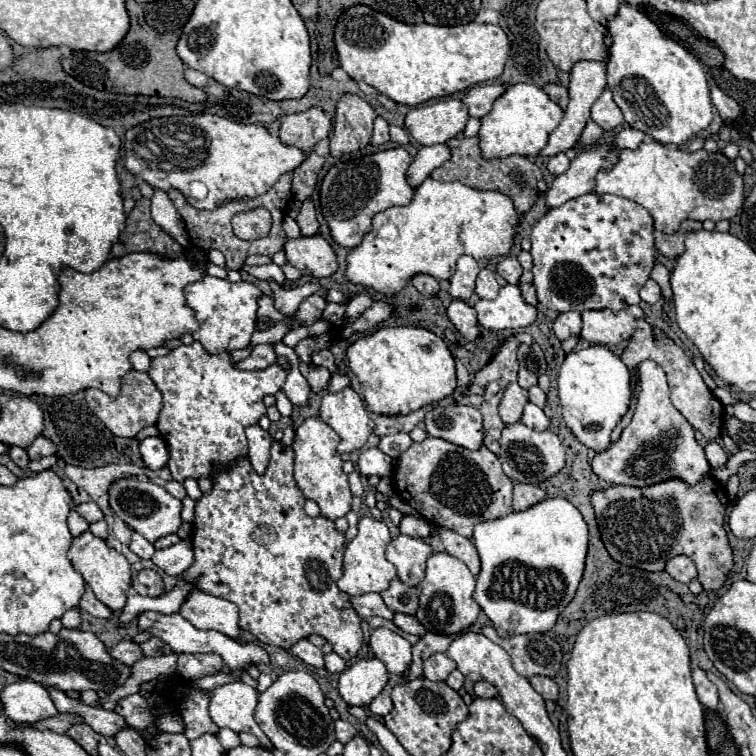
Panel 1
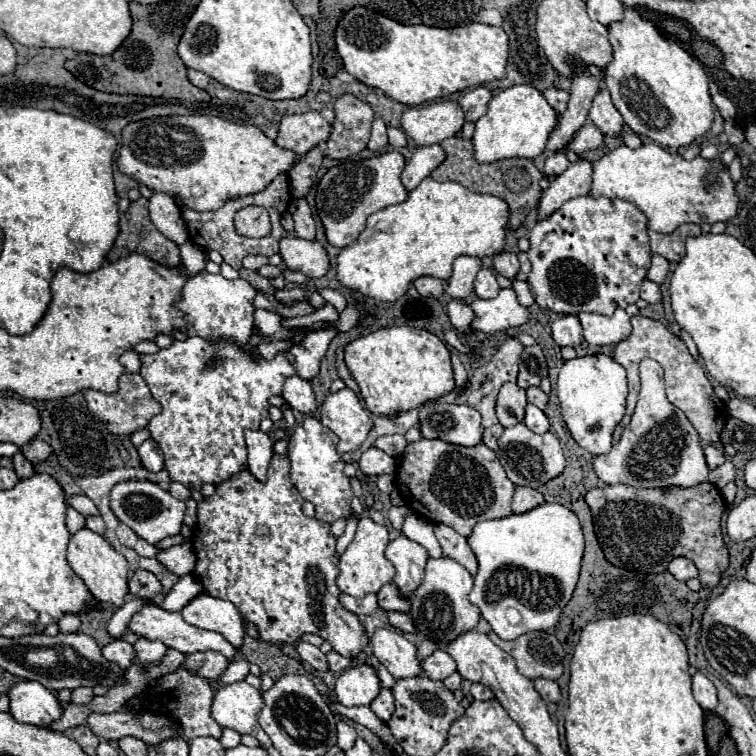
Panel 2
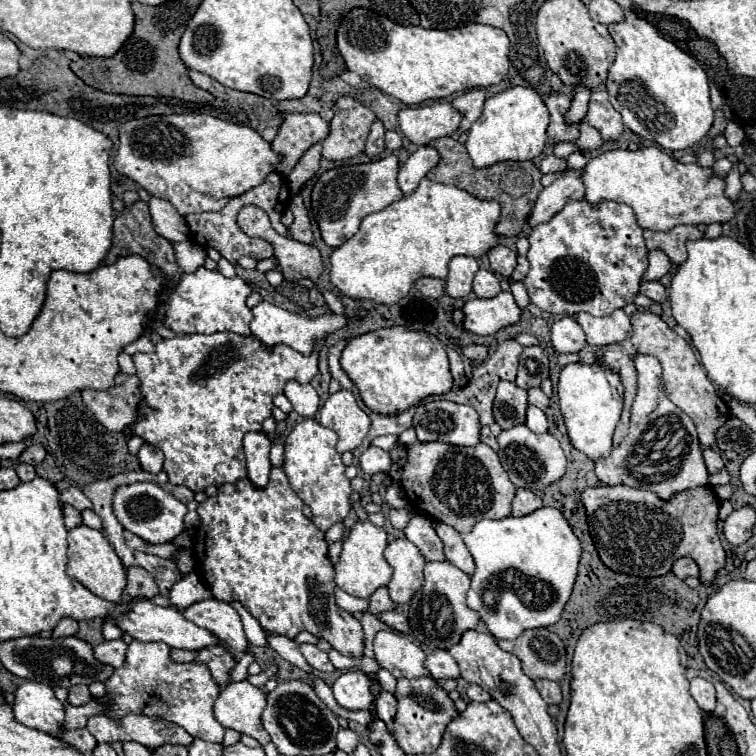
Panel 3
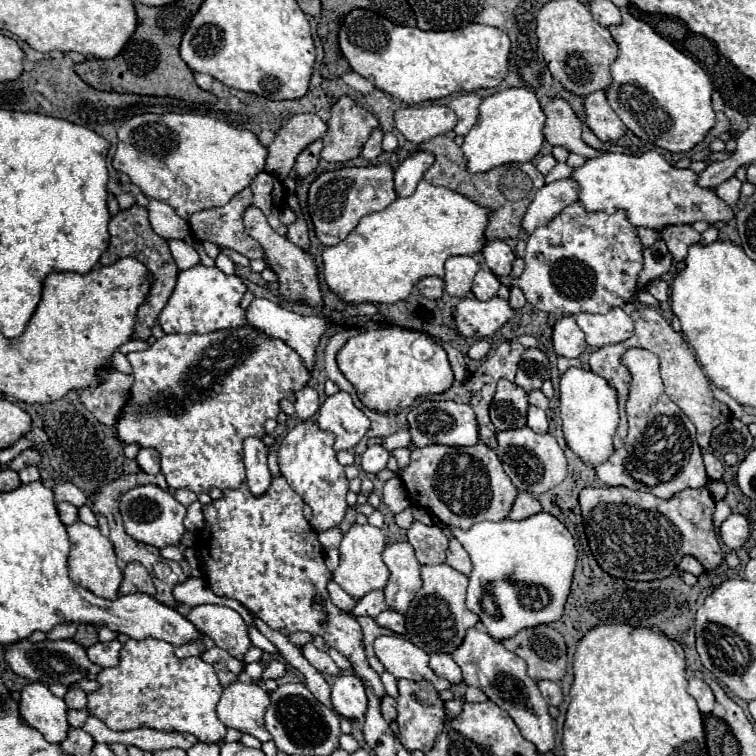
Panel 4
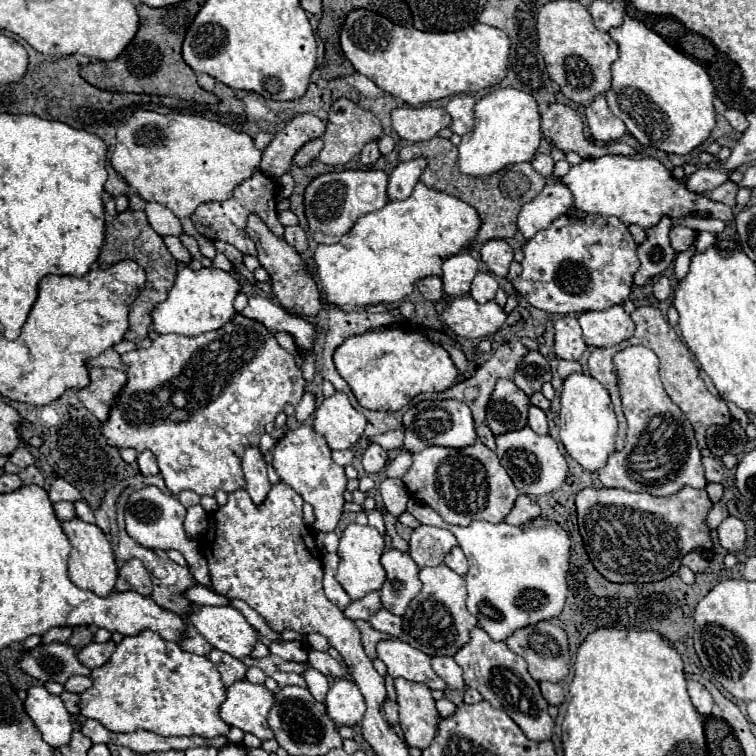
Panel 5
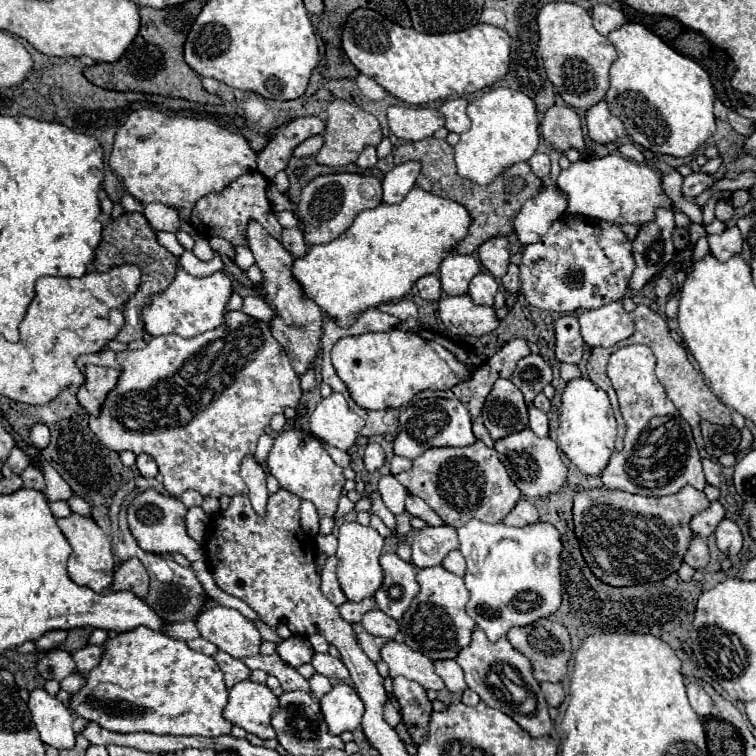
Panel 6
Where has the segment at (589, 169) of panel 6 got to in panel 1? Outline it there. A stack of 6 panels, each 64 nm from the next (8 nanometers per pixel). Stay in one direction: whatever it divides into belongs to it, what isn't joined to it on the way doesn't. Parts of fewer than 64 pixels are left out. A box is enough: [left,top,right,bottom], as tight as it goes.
[594,140,744,234]

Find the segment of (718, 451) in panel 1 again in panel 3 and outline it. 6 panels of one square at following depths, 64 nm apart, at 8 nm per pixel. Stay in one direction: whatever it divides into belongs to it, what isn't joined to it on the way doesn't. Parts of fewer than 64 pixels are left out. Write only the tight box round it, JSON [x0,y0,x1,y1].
[704,448,724,474]

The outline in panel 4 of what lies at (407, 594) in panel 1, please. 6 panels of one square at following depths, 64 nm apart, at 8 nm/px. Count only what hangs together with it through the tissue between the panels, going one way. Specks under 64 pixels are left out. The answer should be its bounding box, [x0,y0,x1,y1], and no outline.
[352,590,386,618]

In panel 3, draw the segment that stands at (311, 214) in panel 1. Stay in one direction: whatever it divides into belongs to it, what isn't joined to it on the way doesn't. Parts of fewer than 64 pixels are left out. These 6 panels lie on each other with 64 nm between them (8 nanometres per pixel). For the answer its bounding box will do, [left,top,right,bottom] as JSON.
[288,194,312,244]

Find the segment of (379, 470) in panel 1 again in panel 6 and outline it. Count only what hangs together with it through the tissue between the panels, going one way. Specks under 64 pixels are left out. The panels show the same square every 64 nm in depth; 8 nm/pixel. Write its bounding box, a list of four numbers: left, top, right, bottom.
[364,442,384,472]

